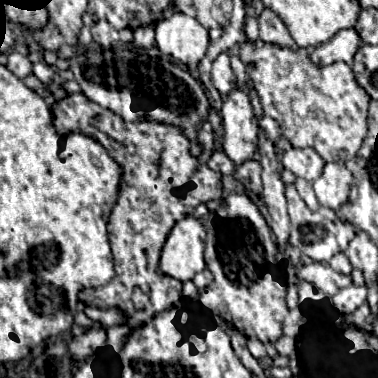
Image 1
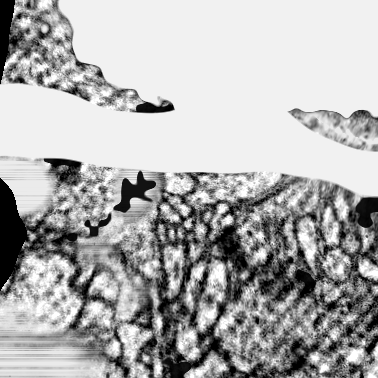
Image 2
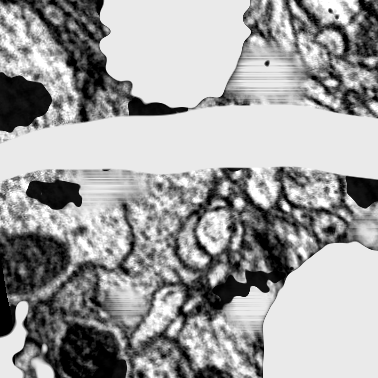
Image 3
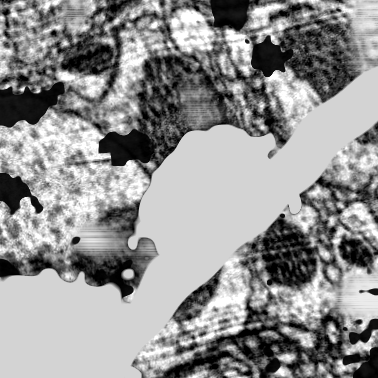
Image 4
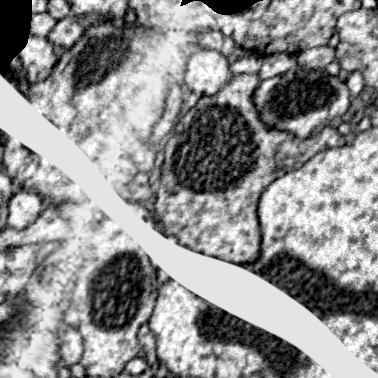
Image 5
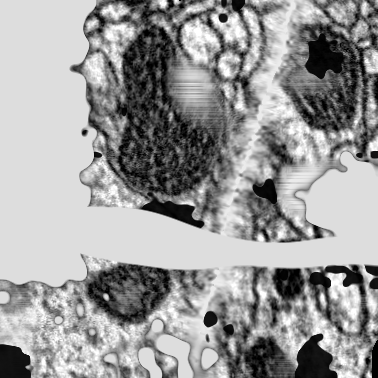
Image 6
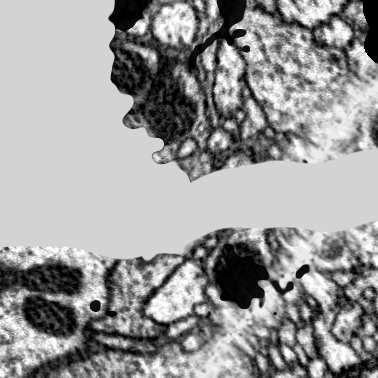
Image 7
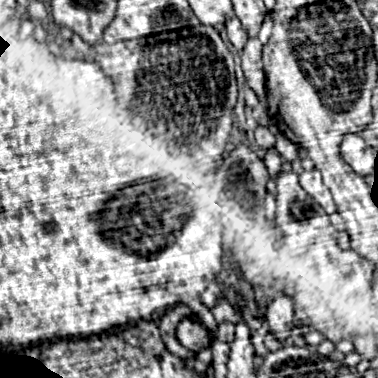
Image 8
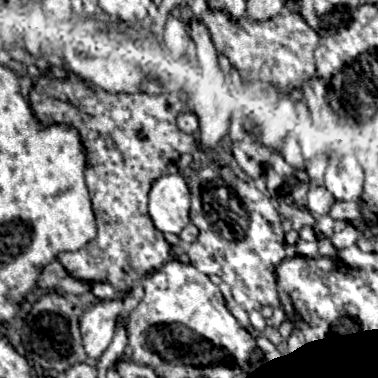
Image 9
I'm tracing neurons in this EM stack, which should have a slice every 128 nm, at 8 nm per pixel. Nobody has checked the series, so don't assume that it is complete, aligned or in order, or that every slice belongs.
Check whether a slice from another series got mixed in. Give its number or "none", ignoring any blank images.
2

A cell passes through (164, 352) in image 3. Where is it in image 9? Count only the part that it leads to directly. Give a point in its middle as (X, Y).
(132, 375)

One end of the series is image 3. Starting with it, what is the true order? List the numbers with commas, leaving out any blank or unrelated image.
3, 9, 1, 7, 5, 4, 8, 6

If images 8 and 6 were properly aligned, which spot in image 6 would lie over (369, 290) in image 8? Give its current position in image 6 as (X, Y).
(360, 365)

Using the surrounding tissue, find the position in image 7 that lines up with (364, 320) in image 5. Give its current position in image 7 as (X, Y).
(12, 290)

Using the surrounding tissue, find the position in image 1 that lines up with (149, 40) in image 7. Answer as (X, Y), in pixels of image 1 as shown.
(159, 43)

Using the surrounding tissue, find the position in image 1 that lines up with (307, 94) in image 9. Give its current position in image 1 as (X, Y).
(352, 156)

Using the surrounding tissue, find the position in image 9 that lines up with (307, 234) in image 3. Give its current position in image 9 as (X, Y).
(261, 199)

